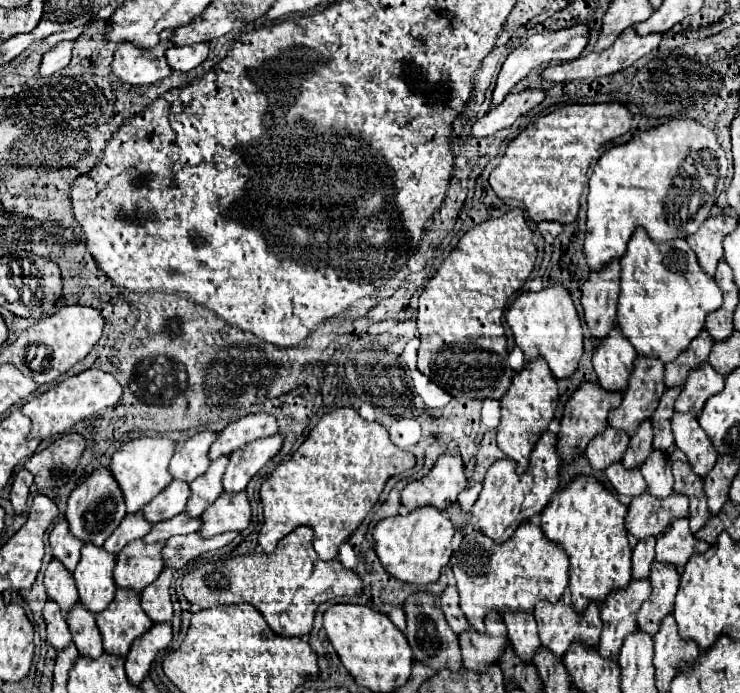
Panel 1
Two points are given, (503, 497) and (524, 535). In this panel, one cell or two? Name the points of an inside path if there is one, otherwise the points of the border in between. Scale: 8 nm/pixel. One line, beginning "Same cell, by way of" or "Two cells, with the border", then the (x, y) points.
Two cells, with the border (472, 525), (484, 533), (484, 535), (494, 539), (494, 541), (503, 543), (512, 538), (514, 531), (523, 522), (527, 522), (528, 519), (534, 519)

